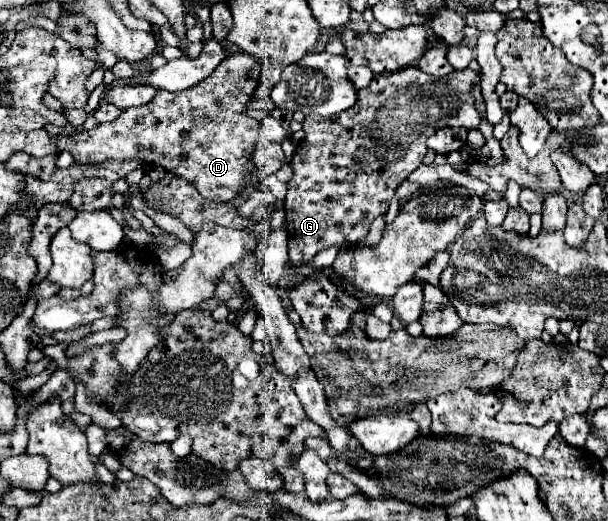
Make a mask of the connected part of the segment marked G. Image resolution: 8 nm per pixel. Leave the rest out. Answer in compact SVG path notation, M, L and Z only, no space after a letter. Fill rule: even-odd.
M408 67L406 71L398 71L394 75L374 75L374 79L370 81L368 87L358 89L358 103L354 107L350 107L350 111L342 111L342 115L334 115L330 119L318 119L318 115L308 115L302 121L302 127L306 131L306 139L300 141L296 145L294 157L292 157L292 171L294 177L288 183L288 195L284 199L284 211L286 211L286 231L288 231L288 255L292 263L306 263L310 261L318 251L328 249L328 247L346 247L348 243L356 243L358 239L364 239L368 235L370 223L378 217L384 215L388 211L388 203L394 197L398 185L410 175L410 171L414 171L414 167L422 165L422 159L426 155L426 133L432 133L440 127L448 127L448 125L458 125L458 127L466 127L466 129L476 129L480 123L480 115L474 109L474 99L470 97L470 85L480 83L480 75L474 75L470 69L462 69L462 71L452 71L446 77L432 77L422 73L418 67Z

